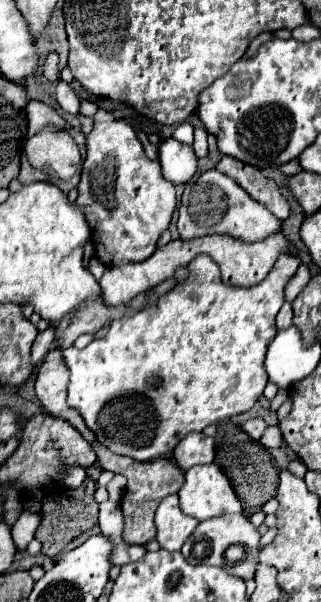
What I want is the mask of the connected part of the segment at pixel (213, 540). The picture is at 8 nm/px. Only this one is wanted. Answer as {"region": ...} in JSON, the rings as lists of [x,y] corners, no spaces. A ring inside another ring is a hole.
{"region":[[[223,514],[223,516],[217,516],[217,518],[209,518],[205,522],[199,522],[199,526],[195,528],[193,536],[189,536],[187,544],[183,546],[183,556],[189,560],[189,562],[203,562],[203,564],[213,564],[213,566],[221,566],[225,568],[227,572],[235,574],[235,576],[241,576],[243,580],[253,572],[255,564],[257,564],[257,556],[259,556],[259,532],[257,528],[243,516],[243,514]],[[197,542],[209,542],[209,552],[205,558],[193,558],[193,546]],[[231,546],[241,546],[243,548],[243,558],[241,560],[227,560],[227,550]]]}

